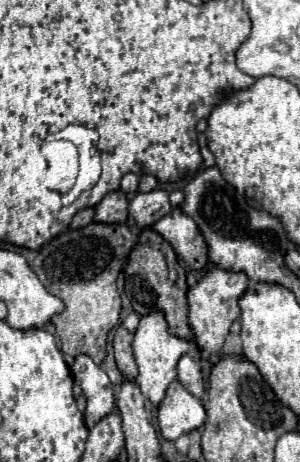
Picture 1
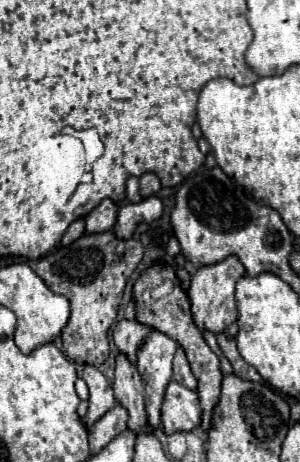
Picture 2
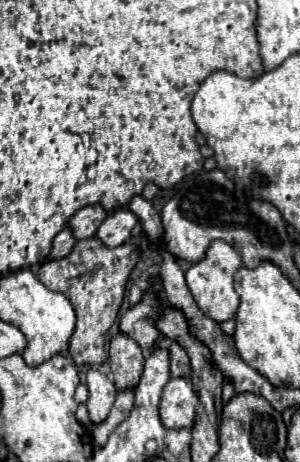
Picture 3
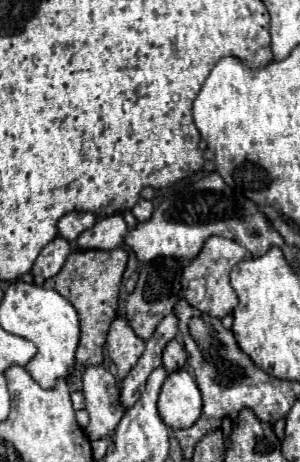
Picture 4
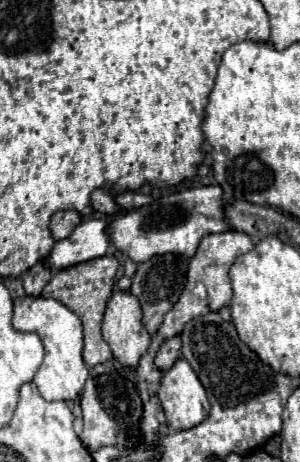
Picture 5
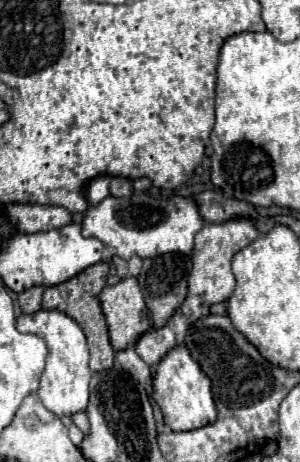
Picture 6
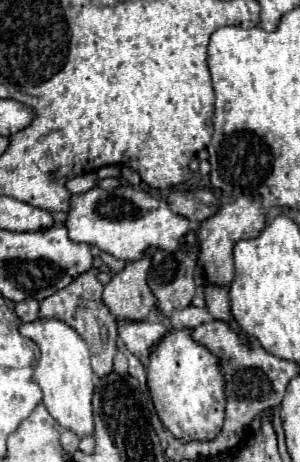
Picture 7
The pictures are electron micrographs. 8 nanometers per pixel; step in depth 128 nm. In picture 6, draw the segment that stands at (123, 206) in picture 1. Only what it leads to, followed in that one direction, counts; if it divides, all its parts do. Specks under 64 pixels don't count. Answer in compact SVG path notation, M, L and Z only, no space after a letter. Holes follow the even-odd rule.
M10 204L6 206L6 216L20 232L26 232L26 234L58 230L72 222L70 212L62 206Z

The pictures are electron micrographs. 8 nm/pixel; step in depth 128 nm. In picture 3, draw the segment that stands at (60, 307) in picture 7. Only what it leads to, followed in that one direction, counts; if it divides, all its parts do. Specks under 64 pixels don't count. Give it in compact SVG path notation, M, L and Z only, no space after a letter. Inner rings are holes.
M98 238L78 240L72 252L62 260L46 260L38 270L40 282L56 292L62 292L74 306L76 328L68 342L68 354L76 366L96 366L106 362L106 334L116 322L124 300L124 288L132 268L140 258L140 248L126 242L116 248L104 246Z

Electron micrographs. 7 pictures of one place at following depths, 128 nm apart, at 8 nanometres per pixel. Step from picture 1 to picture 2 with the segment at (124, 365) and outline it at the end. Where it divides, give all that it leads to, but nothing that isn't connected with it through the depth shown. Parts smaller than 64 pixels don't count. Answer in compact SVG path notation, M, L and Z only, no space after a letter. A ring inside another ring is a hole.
M120 320L112 332L112 338L114 338L114 344L116 348L126 354L126 358L136 364L136 352L138 352L138 346L142 344L144 336L148 336L152 328L148 326L142 326L140 322L130 322L130 320Z

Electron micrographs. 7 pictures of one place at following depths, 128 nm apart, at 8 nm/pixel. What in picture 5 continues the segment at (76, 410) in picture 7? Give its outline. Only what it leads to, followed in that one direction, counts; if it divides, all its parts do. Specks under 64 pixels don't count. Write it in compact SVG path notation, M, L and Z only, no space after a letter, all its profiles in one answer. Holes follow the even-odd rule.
M22 296L14 300L14 316L12 326L18 332L34 332L44 344L44 360L38 372L34 374L34 384L38 386L40 394L46 400L64 400L74 402L88 378L88 366L82 358L82 322L80 318L66 308L62 302L54 298L42 298L42 296Z

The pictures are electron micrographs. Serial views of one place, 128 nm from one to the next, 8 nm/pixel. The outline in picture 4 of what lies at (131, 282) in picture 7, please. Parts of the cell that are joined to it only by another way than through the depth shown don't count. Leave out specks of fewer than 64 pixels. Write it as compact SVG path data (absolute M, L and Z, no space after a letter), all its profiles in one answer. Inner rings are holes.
M116 318L112 322L106 346L110 360L116 364L120 380L130 372L130 368L138 362L144 352L144 340L132 332L126 318Z

